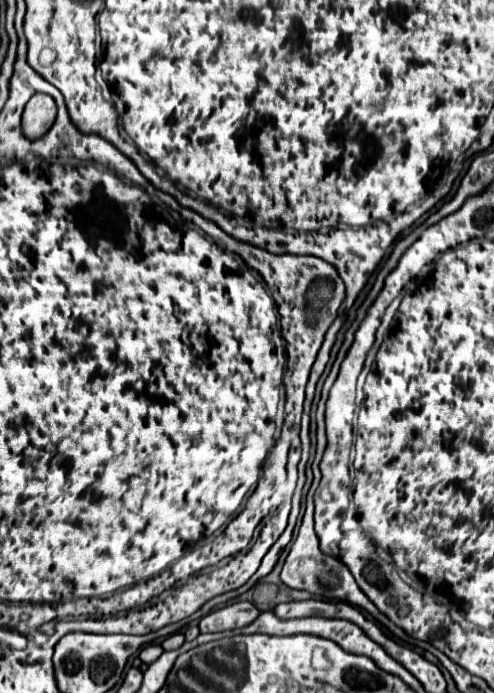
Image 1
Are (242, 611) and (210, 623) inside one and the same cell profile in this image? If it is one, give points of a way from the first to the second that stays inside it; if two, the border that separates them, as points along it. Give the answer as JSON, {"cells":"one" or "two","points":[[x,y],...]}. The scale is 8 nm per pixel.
{"cells":"one","points":[[225,615]]}

